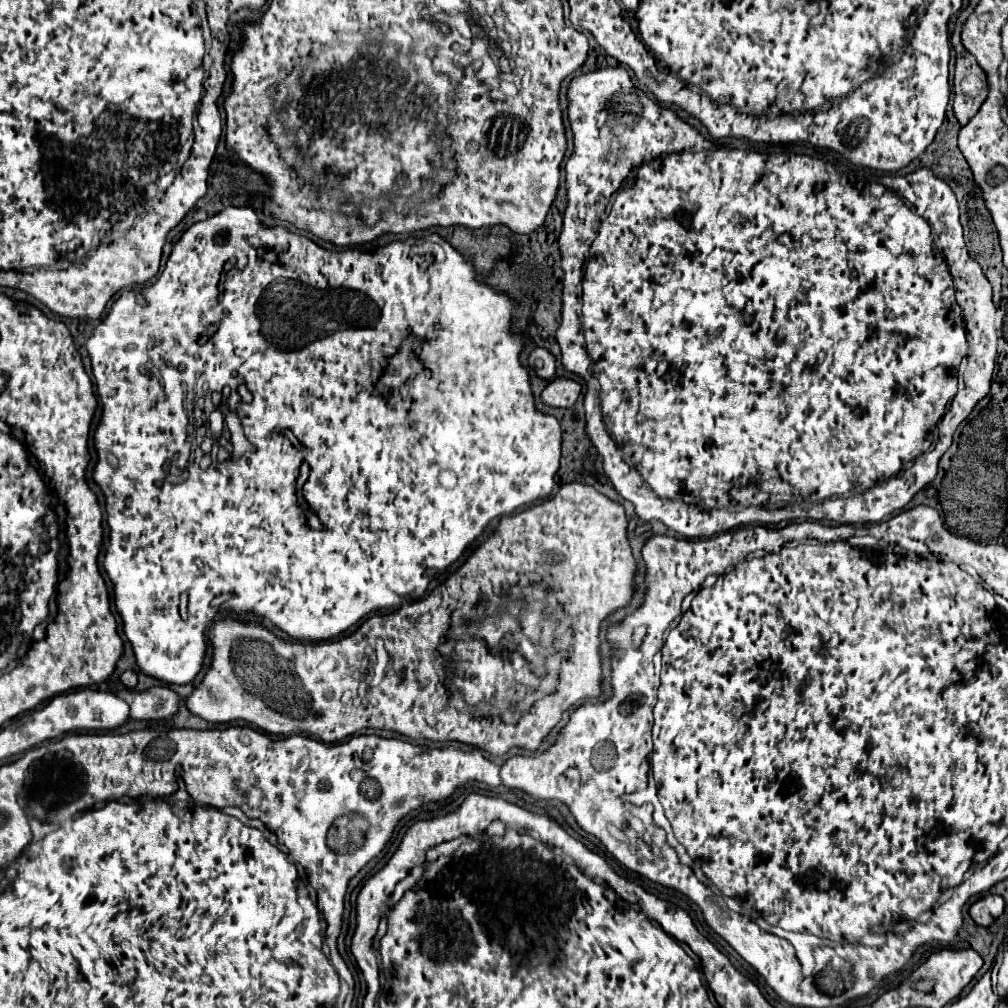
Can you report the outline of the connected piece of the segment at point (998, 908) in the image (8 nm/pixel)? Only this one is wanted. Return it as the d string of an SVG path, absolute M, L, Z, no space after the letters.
M987 894L983 898L979 898L971 908L969 908L969 914L973 918L975 924L979 926L991 926L1005 910L1005 902L1001 896L995 896L995 894Z

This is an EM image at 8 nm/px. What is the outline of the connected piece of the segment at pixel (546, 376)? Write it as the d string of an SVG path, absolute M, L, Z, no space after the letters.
M535 348L529 352L527 358L527 368L533 370L539 378L543 380L553 380L555 378L555 356L549 354L549 350L545 348Z

